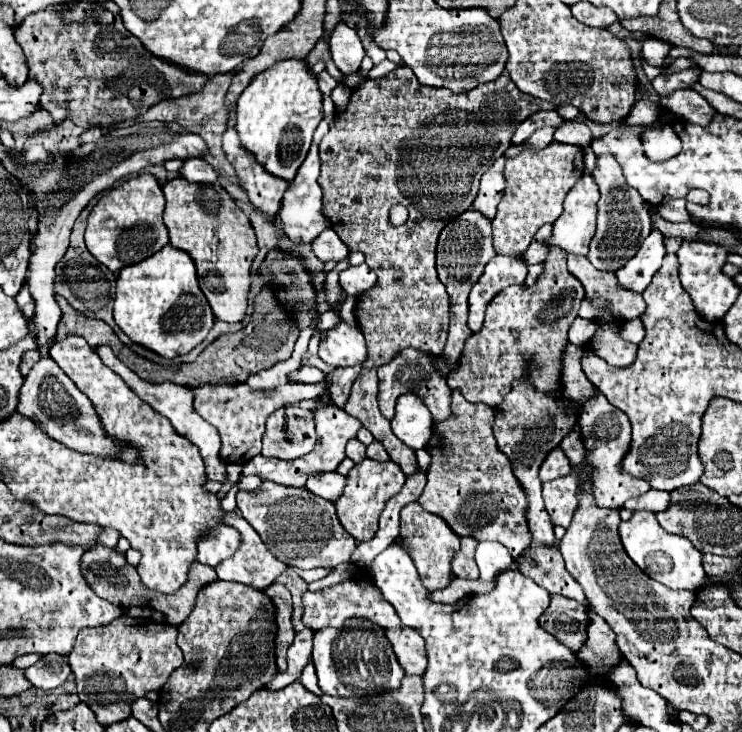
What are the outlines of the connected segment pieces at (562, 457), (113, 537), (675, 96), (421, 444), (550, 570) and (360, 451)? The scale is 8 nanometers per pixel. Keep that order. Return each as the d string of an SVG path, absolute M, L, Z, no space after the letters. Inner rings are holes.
M557 447L543 461L543 465L539 469L539 479L543 483L545 481L553 481L555 477L563 477L563 473L569 473L569 471L571 471L571 463L569 463L567 455L563 453L561 447Z
M103 529L99 535L97 535L97 543L99 545L105 545L105 547L115 547L117 545L117 541L119 541L119 537L121 537L121 533L117 531L117 529Z
M677 89L669 97L659 97L659 103L683 123L707 125L715 115L715 109L693 89Z
M407 393L399 397L397 405L397 417L391 421L393 433L411 449L425 449L431 429L433 429L433 419L429 409L415 397L413 393Z
M527 547L525 553L517 557L517 569L549 593L561 593L575 601L587 603L581 585L565 569L563 557L557 547Z
M351 439L351 441L347 443L347 457L349 457L351 461L355 461L355 463L363 461L363 459L365 459L365 445L363 445L359 439Z

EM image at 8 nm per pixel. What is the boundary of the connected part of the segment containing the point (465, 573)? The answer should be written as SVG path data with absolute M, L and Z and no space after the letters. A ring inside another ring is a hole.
M461 539L461 553L455 553L455 557L451 559L451 569L457 577L461 579L479 579L479 569L475 565L475 539Z

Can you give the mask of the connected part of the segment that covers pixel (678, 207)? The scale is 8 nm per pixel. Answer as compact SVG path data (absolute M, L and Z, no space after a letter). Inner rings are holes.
M673 199L673 201L667 201L659 207L653 209L653 213L657 213L661 219L669 221L669 223L683 223L683 221L691 221L687 209L685 209L685 199Z

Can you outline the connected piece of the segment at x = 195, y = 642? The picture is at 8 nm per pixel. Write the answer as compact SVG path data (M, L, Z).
M217 579L199 591L195 609L177 627L177 645L185 661L163 687L163 695L221 695L221 715L247 701L277 673L275 621L267 597L257 589L235 585L235 607L229 607L227 585Z

